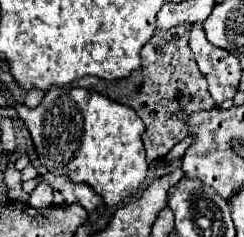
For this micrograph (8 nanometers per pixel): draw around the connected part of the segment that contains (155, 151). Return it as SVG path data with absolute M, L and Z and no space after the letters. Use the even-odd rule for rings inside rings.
M181 23L171 29L157 29L153 39L141 51L143 69L133 73L127 79L103 81L99 77L83 77L67 85L67 87L83 87L95 93L103 93L111 101L135 109L135 113L145 123L143 145L151 161L165 157L179 141L187 137L189 113L215 107L215 101L207 91L207 81L201 75L193 59L193 53L189 49L189 31L191 31L191 23Z

